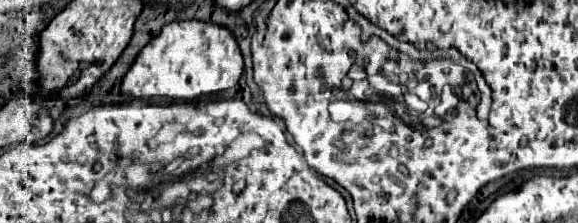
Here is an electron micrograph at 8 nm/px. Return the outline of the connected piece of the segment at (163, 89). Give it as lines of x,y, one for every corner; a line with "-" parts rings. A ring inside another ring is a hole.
173,21
141,49
135,63
123,77
121,93
125,97
139,99
163,95
181,101
193,101
201,95
235,87
241,73
243,55
235,35
227,27
203,21

